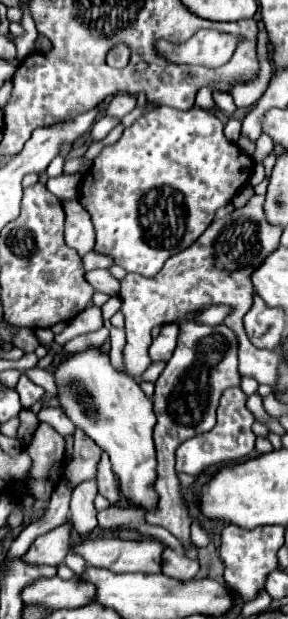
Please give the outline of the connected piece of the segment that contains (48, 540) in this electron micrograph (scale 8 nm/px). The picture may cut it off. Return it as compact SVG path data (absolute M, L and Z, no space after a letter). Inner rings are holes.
M68 522L64 528L58 526L56 530L50 530L34 540L34 544L28 548L28 552L22 556L22 562L26 564L48 564L56 566L60 564L66 554L70 552L70 530L72 524Z

